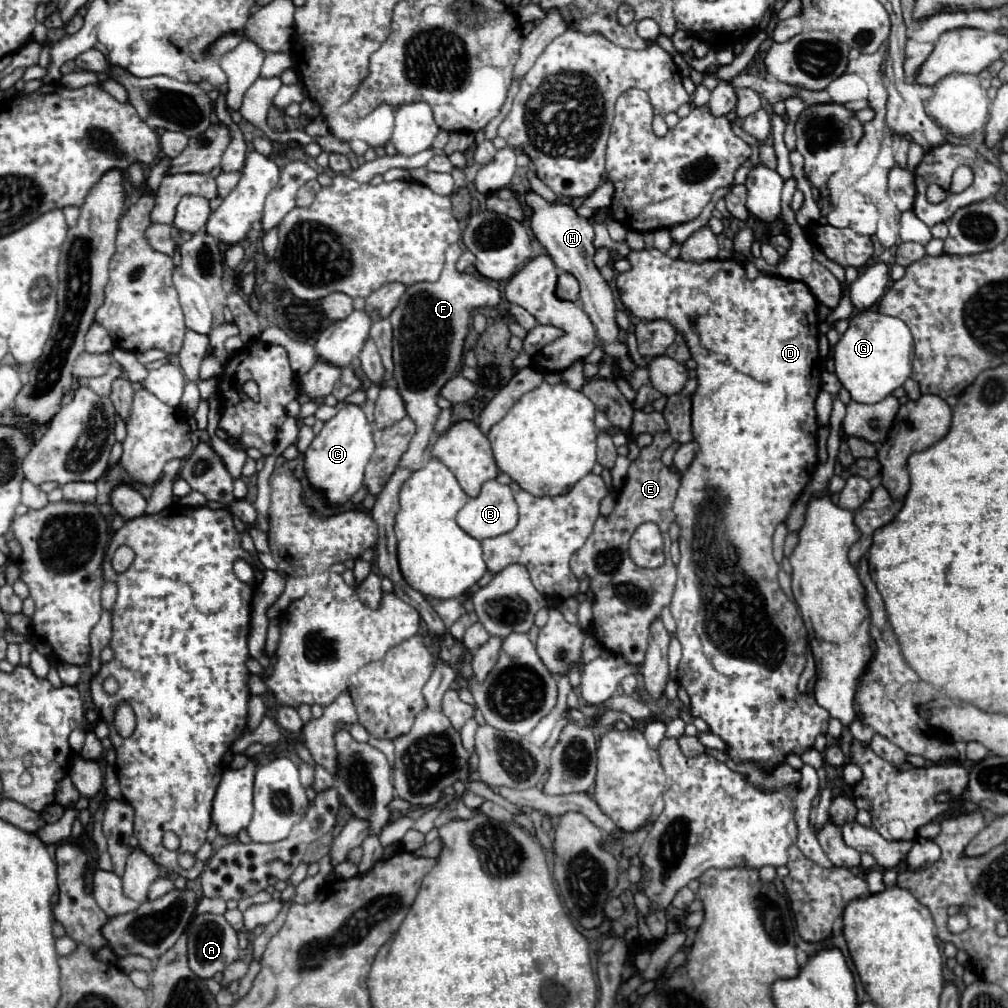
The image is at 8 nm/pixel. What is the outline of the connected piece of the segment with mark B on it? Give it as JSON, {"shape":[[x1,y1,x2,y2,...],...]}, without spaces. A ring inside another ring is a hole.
{"shape":[[487,481,481,493,457,513,457,525,477,541,511,531,517,525,517,503,509,485]]}

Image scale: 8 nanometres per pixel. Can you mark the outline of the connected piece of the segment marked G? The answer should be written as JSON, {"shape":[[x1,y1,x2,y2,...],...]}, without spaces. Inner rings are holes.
{"shape":[[861,311,849,319,849,329,833,347,835,373,841,385,857,403,879,403,895,389,899,389,911,375,913,337,909,327,889,315,877,311]]}

